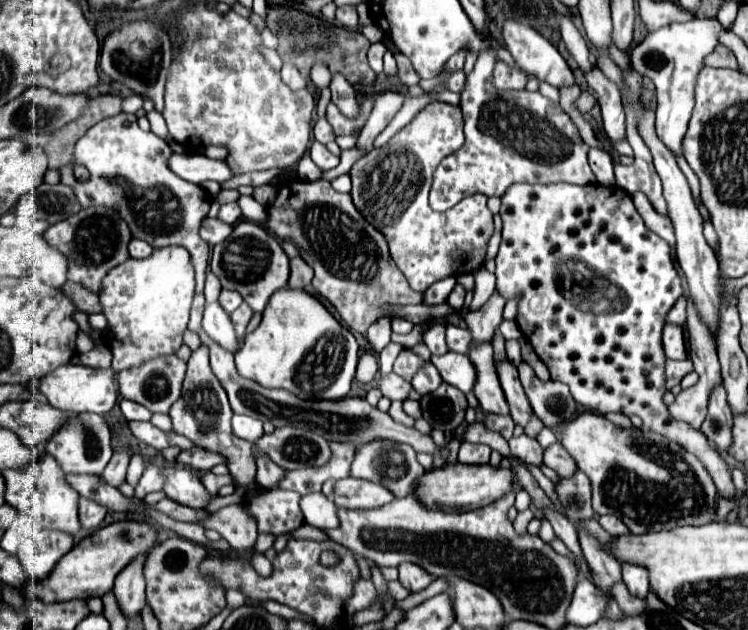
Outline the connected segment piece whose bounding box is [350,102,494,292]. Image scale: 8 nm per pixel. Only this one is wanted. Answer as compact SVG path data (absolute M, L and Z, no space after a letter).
M430 102L412 118L410 124L406 124L398 134L394 134L386 146L372 150L368 158L358 160L350 170L350 178L352 178L350 196L354 200L354 206L358 208L358 212L364 216L368 224L374 224L374 228L378 228L378 232L386 236L392 260L402 270L412 290L418 290L418 292L424 292L430 284L446 276L472 274L480 270L486 260L488 240L494 232L492 212L486 206L484 194L468 196L444 214L434 212L428 206L428 190L432 184L434 170L438 168L442 158L446 158L448 154L454 154L464 144L462 124L464 124L462 110L458 106L444 104L444 102Z

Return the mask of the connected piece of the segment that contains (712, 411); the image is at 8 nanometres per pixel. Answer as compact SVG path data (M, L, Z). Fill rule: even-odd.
M718 386L712 392L708 416L702 424L702 432L708 440L714 442L714 446L722 452L726 452L732 444L732 412L726 402L726 390L724 386Z

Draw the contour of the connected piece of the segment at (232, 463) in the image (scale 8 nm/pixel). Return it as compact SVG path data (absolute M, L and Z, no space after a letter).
M204 344L198 350L194 350L188 360L186 378L182 384L182 396L170 408L170 418L174 422L174 432L190 438L200 448L206 448L210 452L218 452L220 456L226 456L226 466L238 486L254 482L256 464L252 458L252 444L234 436L234 432L232 432L232 426L230 426L232 410L228 404L228 396L226 396L222 384L218 384L218 378L214 376L212 368L208 364L208 348Z

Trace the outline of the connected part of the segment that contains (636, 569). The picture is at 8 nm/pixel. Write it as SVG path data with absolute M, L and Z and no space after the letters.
M622 564L622 576L624 576L624 584L632 596L646 598L650 586L648 586L648 572L642 566Z

